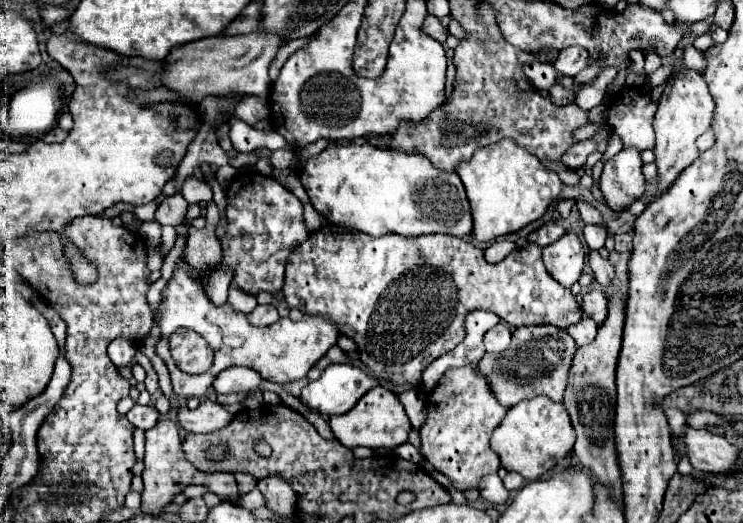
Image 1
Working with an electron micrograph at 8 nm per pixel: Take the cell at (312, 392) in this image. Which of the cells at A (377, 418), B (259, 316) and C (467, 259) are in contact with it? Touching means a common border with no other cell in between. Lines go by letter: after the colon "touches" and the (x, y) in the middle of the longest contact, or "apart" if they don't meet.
A: touches (354, 404)
B: apart
C: touches (374, 377)

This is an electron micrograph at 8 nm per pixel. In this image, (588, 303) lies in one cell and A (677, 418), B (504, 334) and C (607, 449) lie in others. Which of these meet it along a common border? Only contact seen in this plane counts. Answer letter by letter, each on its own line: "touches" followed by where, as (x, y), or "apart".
A: apart
B: apart
C: touches (607, 313)

